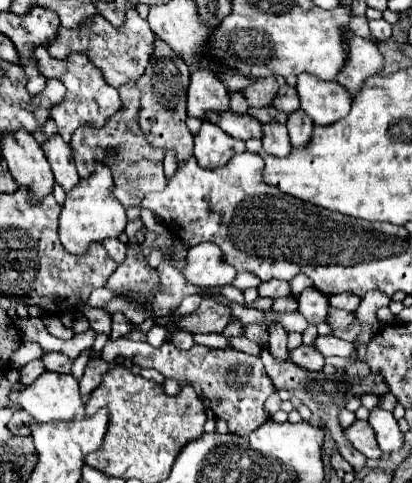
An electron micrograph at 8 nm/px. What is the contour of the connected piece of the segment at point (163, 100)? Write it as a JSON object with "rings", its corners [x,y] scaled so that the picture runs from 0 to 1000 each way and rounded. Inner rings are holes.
{"rings":[[[379,77],[374,97],[374,118],[364,122],[350,155],[330,172],[345,213],[340,267],[364,300],[403,313],[427,313],[427,329],[432,337],[442,337],[451,325],[466,321],[471,308],[466,275],[451,263],[451,184],[461,172],[461,147],[451,143],[451,130],[403,89],[393,89],[388,77]]]}

